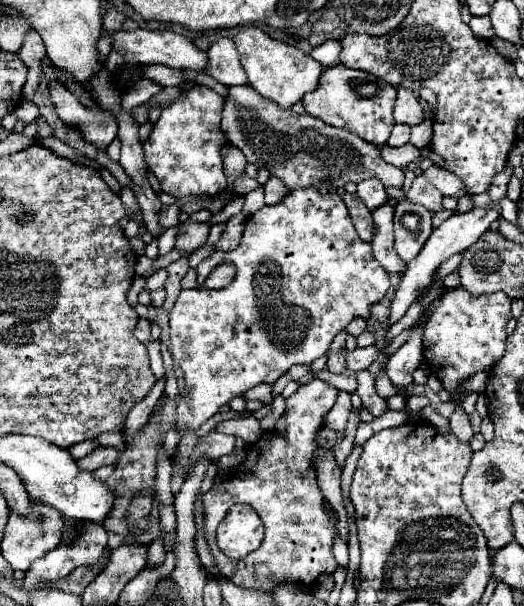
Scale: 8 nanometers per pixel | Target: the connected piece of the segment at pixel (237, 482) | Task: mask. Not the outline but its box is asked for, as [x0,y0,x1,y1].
[202,378,338,590]

